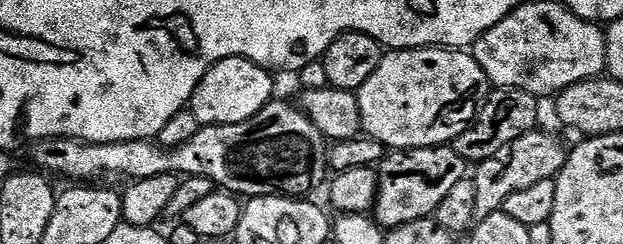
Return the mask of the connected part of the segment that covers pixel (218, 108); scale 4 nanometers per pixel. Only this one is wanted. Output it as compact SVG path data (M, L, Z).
M227 56L213 64L200 80L190 101L190 111L202 126L242 122L258 114L258 110L265 108L273 99L272 76L269 69L247 60L245 56Z

